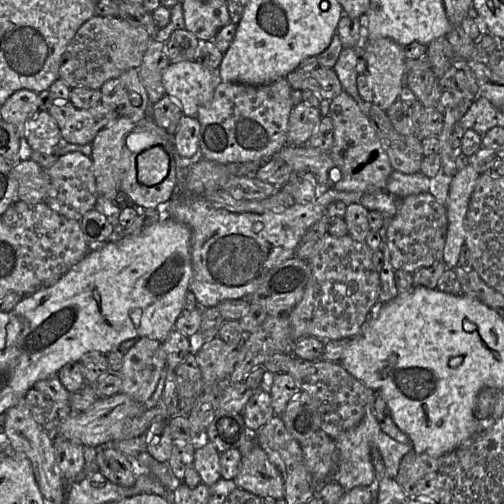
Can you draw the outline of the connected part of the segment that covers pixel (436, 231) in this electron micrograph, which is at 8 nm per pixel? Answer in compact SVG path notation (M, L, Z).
M430 193L406 197L387 229L387 246L394 270L410 274L422 267L430 267L442 261L448 228L447 210Z

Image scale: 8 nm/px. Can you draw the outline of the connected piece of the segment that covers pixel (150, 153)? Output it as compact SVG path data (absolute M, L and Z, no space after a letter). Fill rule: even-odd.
M150 146L137 155L137 179L145 186L155 186L168 175L170 157L161 146Z

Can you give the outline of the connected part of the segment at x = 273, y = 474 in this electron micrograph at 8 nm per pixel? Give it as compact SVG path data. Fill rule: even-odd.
M257 444L247 455L242 456L238 473L233 481L237 488L244 489L260 498L284 497L284 480L280 471Z

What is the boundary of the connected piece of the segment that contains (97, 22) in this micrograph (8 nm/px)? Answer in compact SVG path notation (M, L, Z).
M99 16L87 20L67 46L59 68L59 79L70 87L100 89L109 79L131 68L139 68L153 37L143 28L135 27L115 16Z

